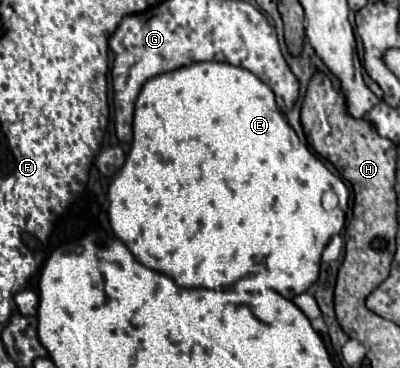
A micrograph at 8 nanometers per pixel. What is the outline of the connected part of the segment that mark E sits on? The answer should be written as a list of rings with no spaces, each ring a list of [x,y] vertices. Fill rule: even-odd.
[[[195,62],[173,72],[159,74],[145,82],[135,102],[133,116],[133,144],[129,156],[113,178],[109,186],[109,222],[115,236],[133,252],[133,256],[147,268],[161,272],[177,282],[183,288],[213,288],[213,290],[233,290],[233,292],[263,292],[265,288],[279,292],[285,298],[295,298],[305,292],[319,276],[319,262],[325,244],[331,236],[339,234],[345,226],[345,210],[349,200],[349,190],[341,178],[331,174],[317,158],[309,152],[305,144],[297,138],[295,130],[289,126],[281,110],[277,108],[273,90],[263,84],[255,74],[245,68],[227,64],[227,62]],[[331,188],[339,196],[339,206],[331,212],[325,212],[321,206],[323,192]]]

